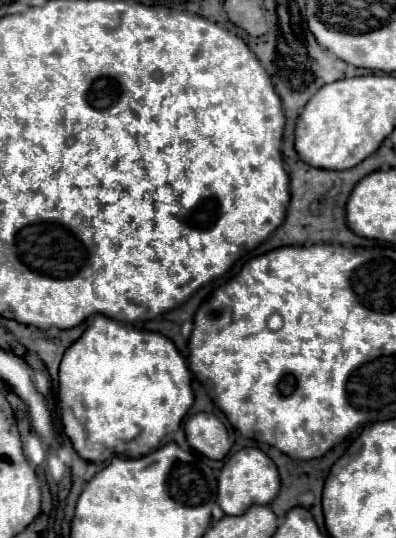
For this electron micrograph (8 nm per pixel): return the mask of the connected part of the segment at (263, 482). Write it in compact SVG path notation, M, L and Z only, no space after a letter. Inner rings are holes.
M240 449L225 462L218 478L218 505L226 515L242 515L250 505L268 505L280 491L274 461L260 449Z

